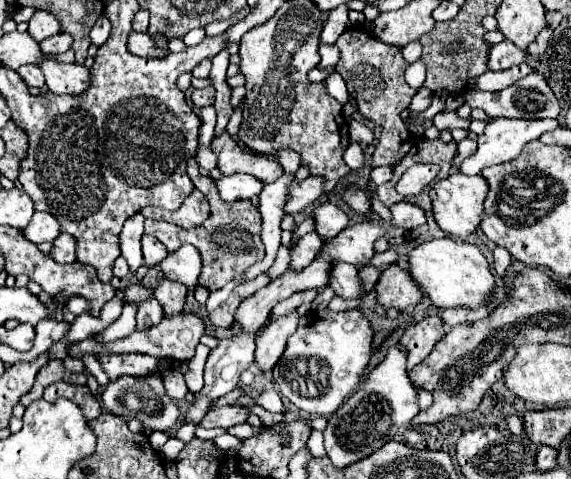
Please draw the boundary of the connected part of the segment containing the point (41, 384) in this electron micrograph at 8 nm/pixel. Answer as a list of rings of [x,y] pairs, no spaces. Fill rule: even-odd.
[[[49,360],[49,362],[37,372],[35,384],[33,384],[31,392],[21,398],[21,404],[23,404],[23,406],[29,406],[33,400],[41,398],[41,396],[43,396],[43,390],[45,390],[49,384],[53,384],[53,382],[69,382],[69,384],[75,384],[75,386],[83,386],[83,384],[87,382],[87,376],[85,376],[85,374],[71,374],[71,372],[63,366],[63,360]]]

